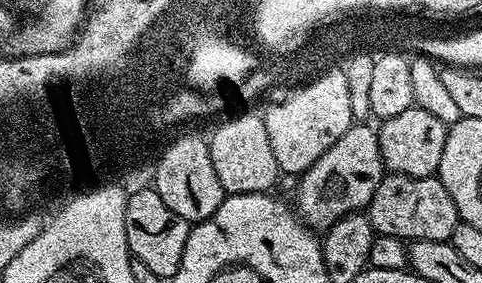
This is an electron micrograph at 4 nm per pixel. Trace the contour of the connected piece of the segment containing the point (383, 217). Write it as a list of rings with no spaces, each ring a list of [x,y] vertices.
[[[388,173],[378,183],[370,199],[366,216],[373,234],[398,237],[405,243],[413,241],[451,241],[454,227],[461,224],[458,207],[441,183],[439,176],[407,177],[401,173]]]

